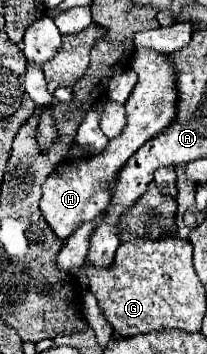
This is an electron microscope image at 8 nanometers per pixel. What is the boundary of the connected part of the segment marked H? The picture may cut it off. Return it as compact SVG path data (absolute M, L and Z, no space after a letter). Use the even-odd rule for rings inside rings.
M138 50L132 58L132 68L138 74L138 82L124 104L126 126L120 136L110 140L106 150L96 156L88 156L82 160L64 160L42 184L40 210L60 240L66 240L84 222L92 220L98 212L104 212L110 206L112 188L118 178L118 172L144 142L156 136L174 118L176 92L172 64L168 62L168 58L154 50Z

